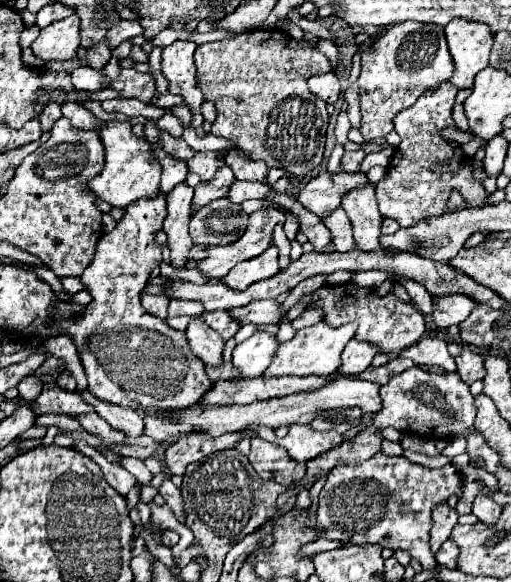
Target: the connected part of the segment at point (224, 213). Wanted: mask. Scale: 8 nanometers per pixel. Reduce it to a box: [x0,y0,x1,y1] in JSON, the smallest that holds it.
[189,197,248,246]

